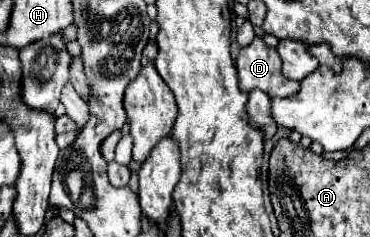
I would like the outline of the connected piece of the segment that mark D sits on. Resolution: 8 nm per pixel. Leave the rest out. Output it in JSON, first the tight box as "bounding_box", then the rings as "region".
{"bounding_box":[236,37,298,97],"region":[[[262,37],[240,49],[236,57],[236,69],[240,79],[240,89],[250,93],[252,89],[262,89],[268,97],[292,97],[298,89],[298,81],[288,81],[280,73],[280,57],[276,49],[268,47]]]}

